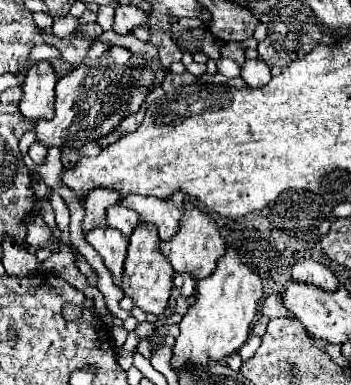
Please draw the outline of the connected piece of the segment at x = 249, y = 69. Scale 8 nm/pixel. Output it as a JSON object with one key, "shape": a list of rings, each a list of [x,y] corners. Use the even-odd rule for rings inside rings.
{"shape":[[[246,60],[242,66],[242,78],[250,88],[262,88],[270,82],[270,68],[262,60]]]}

